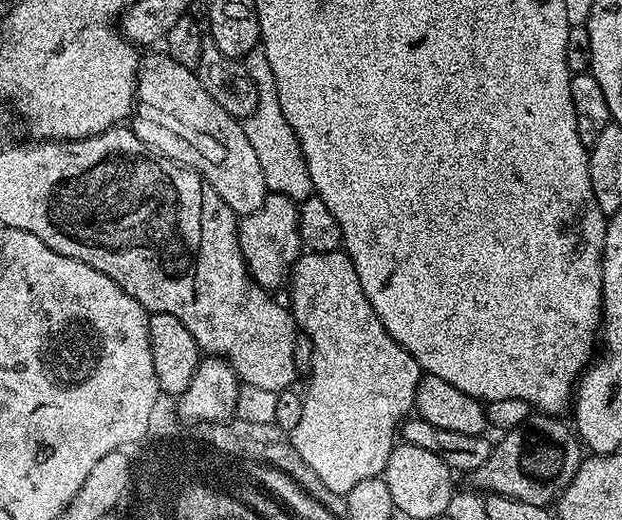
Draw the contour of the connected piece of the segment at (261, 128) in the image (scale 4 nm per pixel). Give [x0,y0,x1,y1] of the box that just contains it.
[242,46,314,201]

